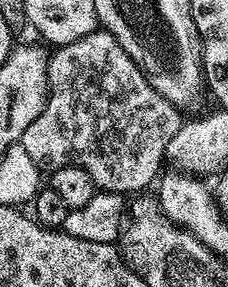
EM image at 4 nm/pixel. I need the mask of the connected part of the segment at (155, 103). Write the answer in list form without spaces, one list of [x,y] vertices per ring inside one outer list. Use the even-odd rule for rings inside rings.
[[[96,28],[93,33],[67,42],[54,52],[56,54],[47,63],[47,102],[37,120],[25,128],[21,139],[25,152],[29,152],[29,160],[47,172],[66,166],[81,168],[91,177],[95,187],[103,192],[131,196],[146,191],[143,189],[151,181],[152,185],[160,173],[159,162],[161,166],[169,140],[173,140],[185,121],[184,115],[179,115],[182,114],[180,107],[165,100],[165,96],[149,84],[142,68],[105,29]]]

